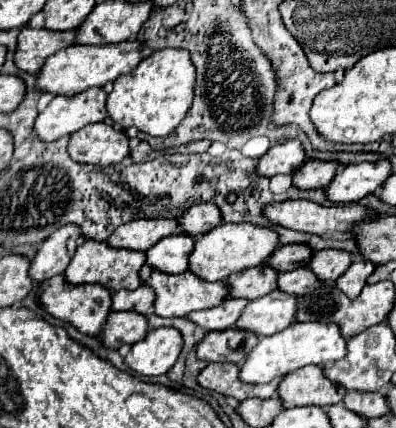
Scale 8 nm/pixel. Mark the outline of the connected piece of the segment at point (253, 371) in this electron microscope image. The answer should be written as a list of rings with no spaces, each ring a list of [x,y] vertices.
[[[324,322],[292,324],[274,336],[260,338],[258,344],[252,348],[252,352],[246,356],[244,364],[240,366],[238,378],[246,384],[264,384],[276,376],[286,376],[288,372],[294,372],[308,364],[324,366],[326,362],[342,358],[342,354],[346,354],[346,340],[342,338],[338,326]]]

